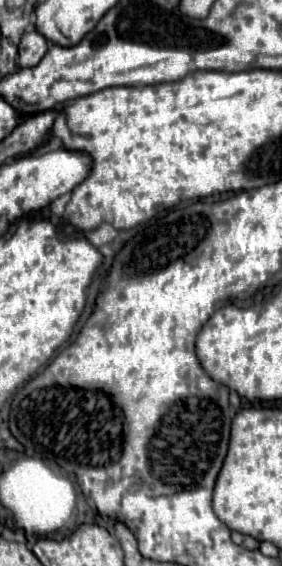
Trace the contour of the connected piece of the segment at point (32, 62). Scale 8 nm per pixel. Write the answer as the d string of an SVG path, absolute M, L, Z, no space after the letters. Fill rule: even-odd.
M28 30L22 36L22 42L18 46L18 62L20 62L20 68L36 66L42 60L42 56L46 54L46 50L48 50L48 42L36 30Z

